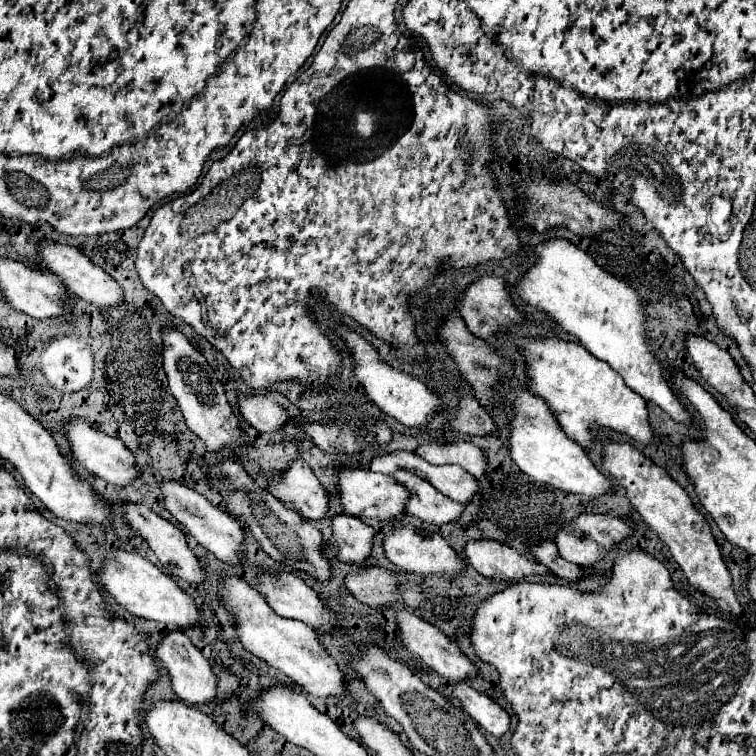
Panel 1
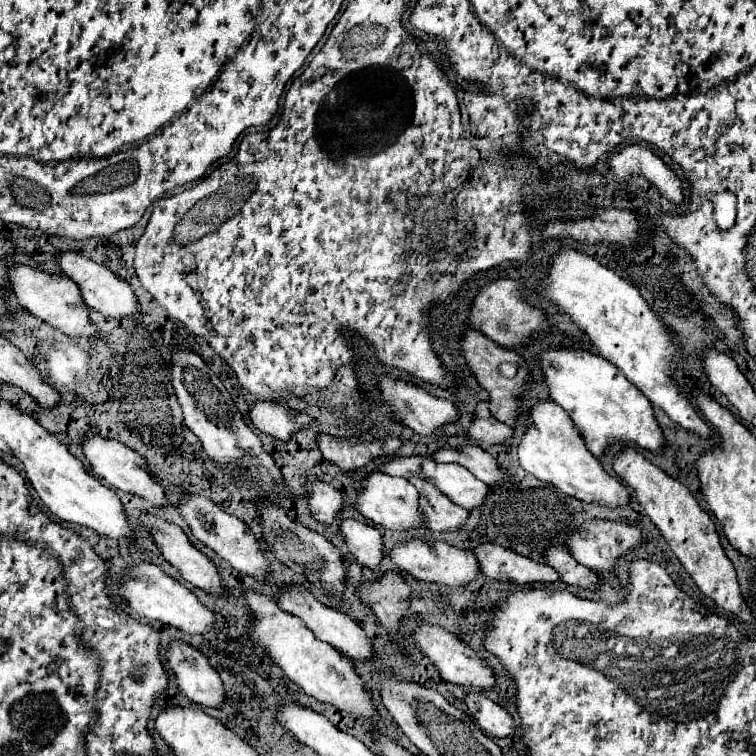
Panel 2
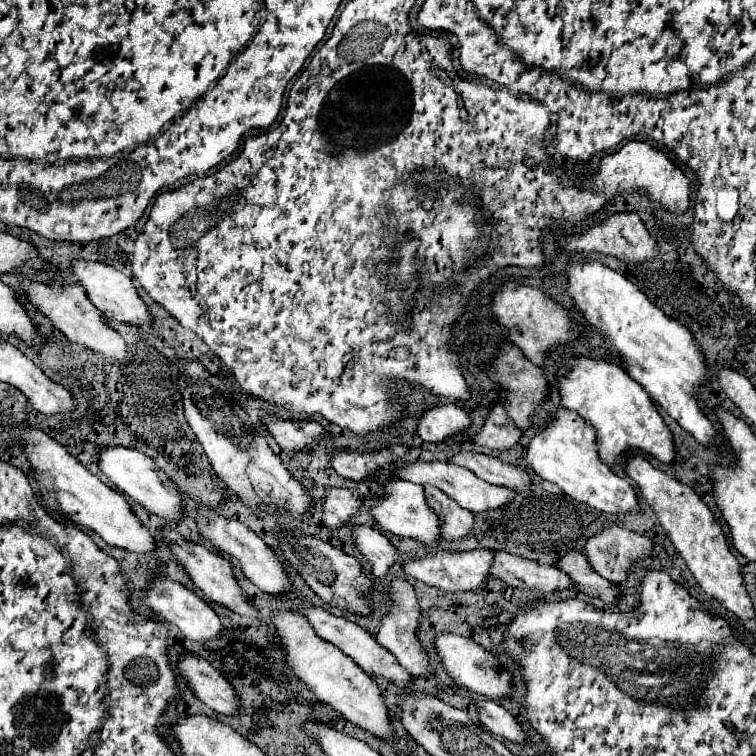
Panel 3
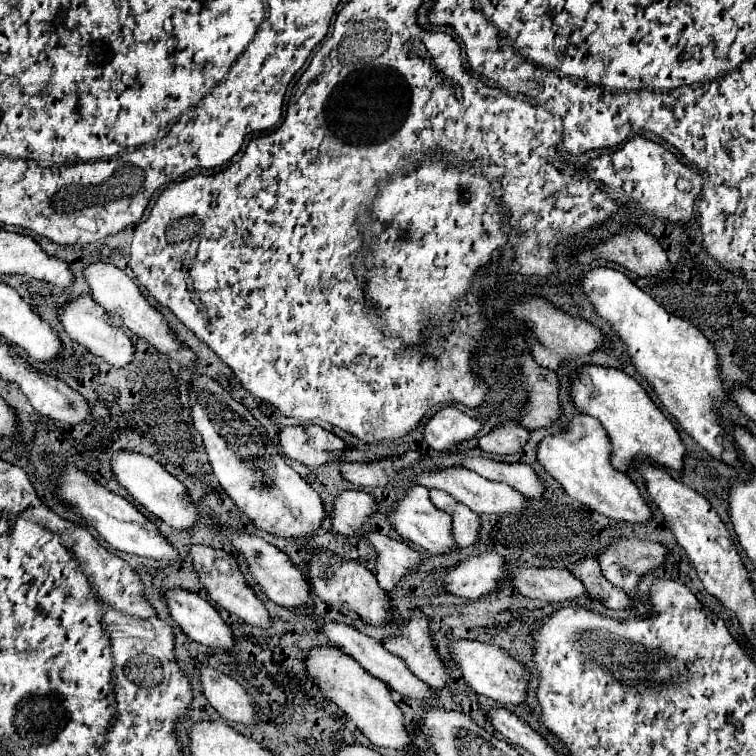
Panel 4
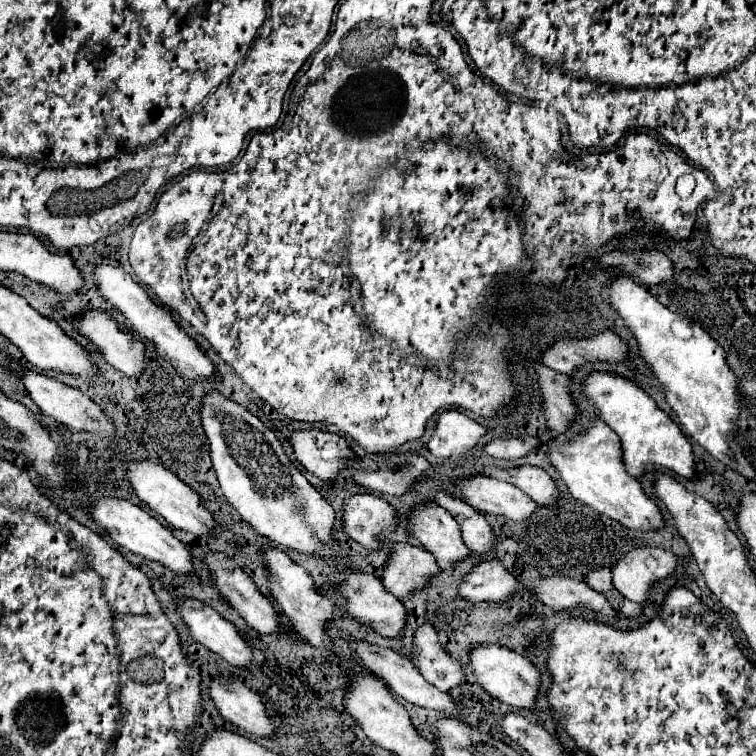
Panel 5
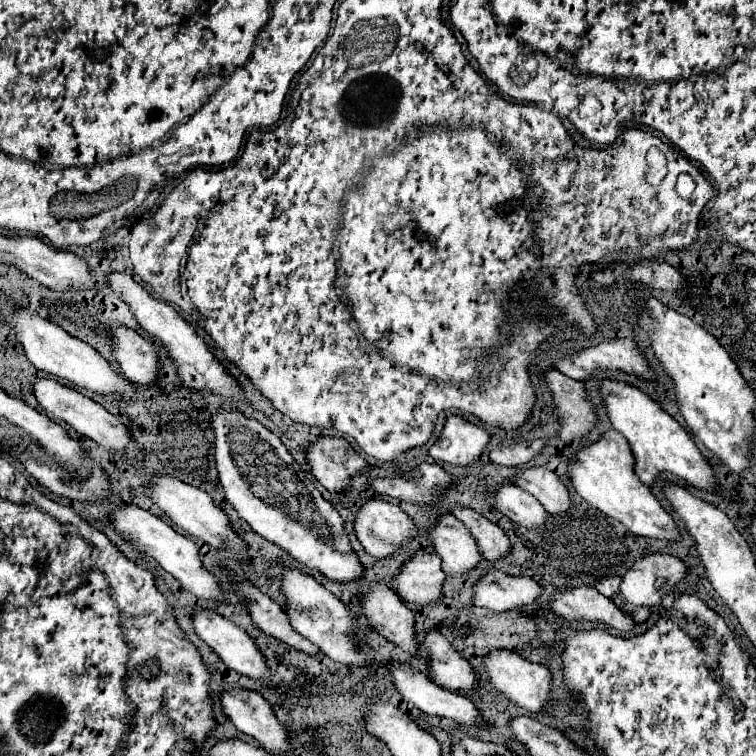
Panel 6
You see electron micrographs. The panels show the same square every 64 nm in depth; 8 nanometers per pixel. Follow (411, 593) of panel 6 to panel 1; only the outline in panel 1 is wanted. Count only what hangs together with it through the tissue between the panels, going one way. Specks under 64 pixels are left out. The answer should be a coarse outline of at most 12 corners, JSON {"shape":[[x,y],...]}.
{"shape":[[356,516],[332,518],[328,548],[338,560],[364,564],[374,528]]}

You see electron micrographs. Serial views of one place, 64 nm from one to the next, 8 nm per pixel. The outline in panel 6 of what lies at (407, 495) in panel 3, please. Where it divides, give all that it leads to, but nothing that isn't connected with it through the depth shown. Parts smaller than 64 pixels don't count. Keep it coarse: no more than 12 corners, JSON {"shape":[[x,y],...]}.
{"shape":[[446,514],[430,532],[442,570],[466,574],[482,562],[470,530]]}

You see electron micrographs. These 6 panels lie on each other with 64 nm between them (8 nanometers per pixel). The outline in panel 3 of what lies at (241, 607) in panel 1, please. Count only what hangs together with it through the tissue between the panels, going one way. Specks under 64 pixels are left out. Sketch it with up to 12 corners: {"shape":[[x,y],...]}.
{"shape":[[274,612],[286,664],[320,702],[378,740],[394,738],[382,688],[318,638]]}

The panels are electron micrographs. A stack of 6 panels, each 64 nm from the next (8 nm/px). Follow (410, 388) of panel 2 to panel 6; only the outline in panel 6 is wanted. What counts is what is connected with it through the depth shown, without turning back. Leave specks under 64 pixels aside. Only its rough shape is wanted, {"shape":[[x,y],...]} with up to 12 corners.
{"shape":[[450,416],[430,456],[452,466],[480,460],[490,436]]}

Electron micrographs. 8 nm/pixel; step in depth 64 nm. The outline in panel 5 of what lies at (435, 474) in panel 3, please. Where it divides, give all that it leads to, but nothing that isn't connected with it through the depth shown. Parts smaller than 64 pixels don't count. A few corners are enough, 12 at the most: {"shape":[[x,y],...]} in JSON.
{"shape":[[488,476],[456,490],[478,512],[528,520],[540,506],[520,488]]}

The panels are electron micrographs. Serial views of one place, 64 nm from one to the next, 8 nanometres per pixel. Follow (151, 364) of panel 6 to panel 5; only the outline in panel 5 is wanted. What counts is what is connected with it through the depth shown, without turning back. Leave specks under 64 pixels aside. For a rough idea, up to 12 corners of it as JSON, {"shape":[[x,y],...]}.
{"shape":[[102,310],[74,324],[116,370],[138,378],[146,348],[124,324]]}

